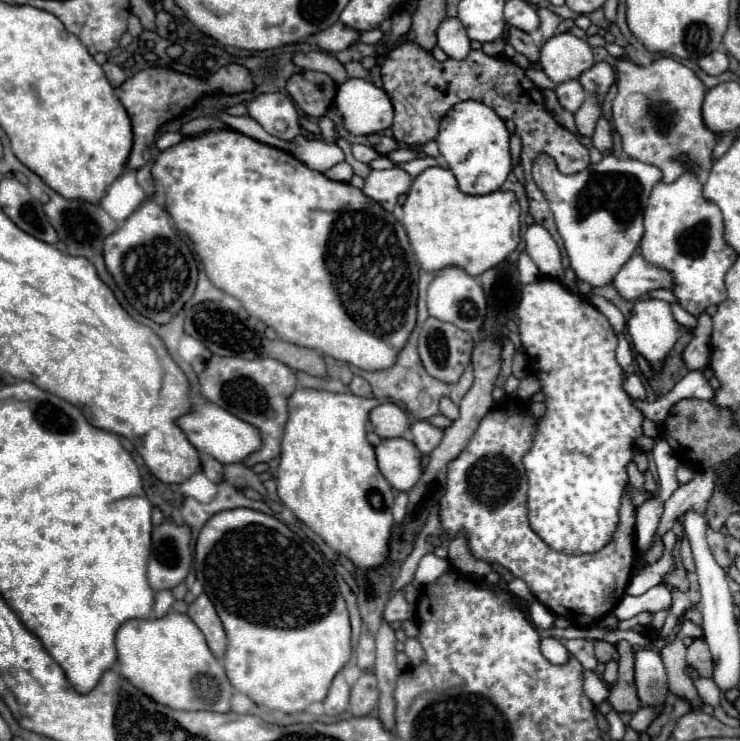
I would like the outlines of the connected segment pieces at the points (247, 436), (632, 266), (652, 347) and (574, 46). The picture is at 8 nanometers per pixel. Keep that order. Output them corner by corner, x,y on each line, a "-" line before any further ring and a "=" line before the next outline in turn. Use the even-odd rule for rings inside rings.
204,403
204,405
192,405
188,413
176,419
176,425
184,431
188,441
196,447
196,451
206,453
220,463
240,463
244,457
260,449
260,433
252,429
246,421
240,421
238,417
232,417
226,409
220,409
214,403
=
634,253
614,277
614,287
624,299
638,299
654,289
674,289
674,275
=
638,299
628,319
628,333
634,349
652,365
664,361
674,347
680,325
676,323
670,303
660,299
=
558,33
540,49
540,65
554,83
578,79
594,65
592,47
572,33

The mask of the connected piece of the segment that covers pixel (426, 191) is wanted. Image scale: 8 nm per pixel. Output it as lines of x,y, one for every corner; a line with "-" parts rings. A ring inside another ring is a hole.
430,167
424,173
420,173
406,197
404,203
404,227
410,239
410,245
416,253
416,259
424,271
436,273
446,267
460,267
468,275
478,277
484,271
500,265
516,247
518,247
518,223
520,225
520,207
516,195
512,191
492,191
488,195
466,195
458,189
458,181
450,169
442,167

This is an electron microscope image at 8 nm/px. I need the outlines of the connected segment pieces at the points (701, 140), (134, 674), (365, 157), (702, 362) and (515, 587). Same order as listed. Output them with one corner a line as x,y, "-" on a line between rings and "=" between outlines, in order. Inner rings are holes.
660,57
652,61
648,67
640,67
630,59
618,59
616,83
618,83
618,97
612,103
612,115
614,115
616,129
624,139
622,147
628,157
636,157
638,161
660,165
664,173
662,181
676,181
676,177
680,177
680,173
684,171
698,173
698,171
708,171
712,167
710,155
712,155
712,145
716,145
716,133
712,133
702,121
702,101
704,101
706,87
690,67
682,65
672,57
-
682,153
690,159
690,163
694,163
694,169
688,169
682,161
678,161
=
172,611
162,619
130,619
118,629
116,649
118,649
118,663
122,677
128,679
142,693
152,697
156,703
180,711
202,711
202,709
218,711
218,713
230,711
230,697
234,689
226,679
222,663
212,655
202,631
188,615
=
352,145
352,153
362,163
370,163
370,161
374,161
378,157
378,153
368,145
=
703,313
698,317
696,329
694,329
694,339
684,351
684,363
690,369
704,369
708,367
710,359
710,335
712,333
712,318
=
514,579
514,581
510,581
510,591
516,595
516,597
520,597
522,601
528,601
528,603
532,603
532,601
536,601
536,597
532,595
532,591
528,589
528,585
522,581
522,579

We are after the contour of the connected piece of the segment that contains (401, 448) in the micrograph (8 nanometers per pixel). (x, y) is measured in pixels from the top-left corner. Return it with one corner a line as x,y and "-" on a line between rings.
404,437
384,439
376,447
376,459
386,481
398,491
410,491
422,475
422,453

